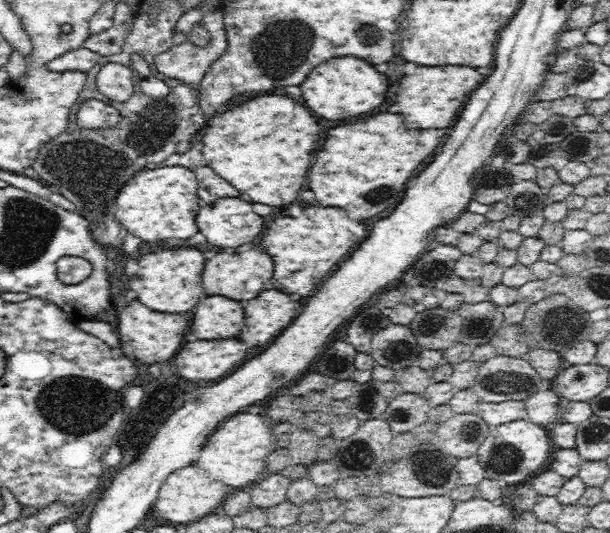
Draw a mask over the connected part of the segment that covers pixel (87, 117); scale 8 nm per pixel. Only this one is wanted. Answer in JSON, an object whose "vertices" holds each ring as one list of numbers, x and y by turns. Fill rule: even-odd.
{"vertices":[[97,99,82,103,76,118,78,125,87,130,107,129,116,126,120,119,118,109]]}

